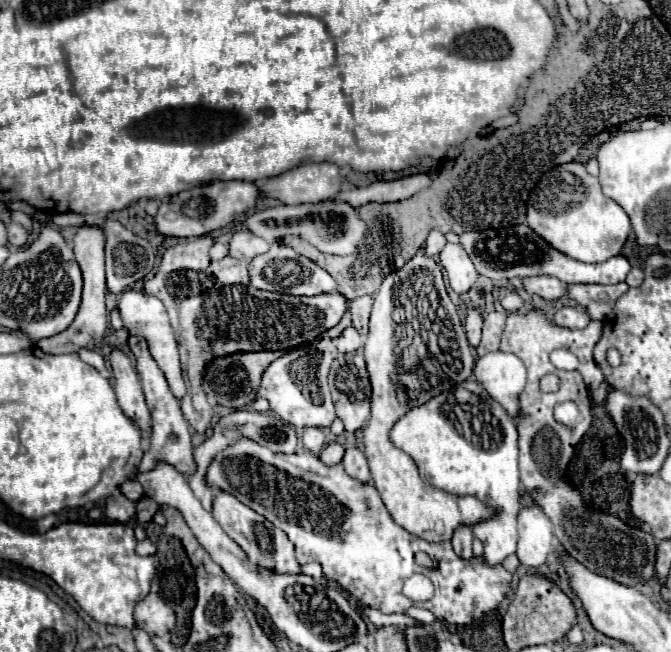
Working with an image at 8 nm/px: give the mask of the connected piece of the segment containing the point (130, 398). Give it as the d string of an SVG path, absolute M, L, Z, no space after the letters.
M112 348L110 354L110 362L112 362L112 372L114 372L114 392L118 396L118 404L124 410L126 416L130 416L142 432L150 432L150 412L144 400L144 392L138 380L138 374L132 366L130 356L120 350L120 348Z

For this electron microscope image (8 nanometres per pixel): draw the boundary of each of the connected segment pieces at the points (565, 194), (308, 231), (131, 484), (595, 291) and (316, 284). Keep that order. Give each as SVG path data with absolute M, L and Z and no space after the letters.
M566 162L542 174L526 206L528 226L552 244L552 248L580 262L604 262L618 256L630 234L628 214L612 198L602 194L598 178L590 176L580 162Z
M338 198L332 200L322 200L316 204L298 204L298 206L274 206L274 208L262 208L256 212L250 212L244 220L244 226L248 232L264 238L270 242L270 238L278 240L284 236L298 236L312 246L316 246L320 252L326 254L338 254L338 256L348 256L354 254L358 248L360 240L366 234L366 224L358 214L358 208L354 208L348 202L342 202Z
M128 480L128 482L124 482L124 484L120 486L120 492L134 502L140 500L144 494L144 490L138 480Z
M626 282L620 284L566 284L568 298L584 306L590 314L590 320L604 320L606 314L612 310L616 300L628 290Z
M272 244L272 248L266 254L252 258L248 270L250 270L250 284L260 290L284 292L292 296L314 296L322 292L336 292L336 280L326 270L322 270L312 260L300 256L296 250L282 244Z

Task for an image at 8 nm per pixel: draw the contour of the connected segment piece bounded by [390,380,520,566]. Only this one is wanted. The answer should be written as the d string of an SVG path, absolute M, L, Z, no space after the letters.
M470 380L466 388L452 388L424 406L412 408L396 422L390 440L416 462L420 474L424 470L424 478L434 488L456 496L474 496L496 510L494 518L472 526L474 536L484 544L484 558L490 566L516 552L516 516L520 512L518 432L504 408L486 394L484 386Z

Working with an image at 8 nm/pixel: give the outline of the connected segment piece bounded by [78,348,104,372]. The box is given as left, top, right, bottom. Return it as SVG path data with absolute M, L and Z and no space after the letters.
M82 348L82 350L78 350L78 354L80 354L80 358L82 358L86 364L94 366L98 372L104 372L104 358L102 358L98 352L88 350L88 348Z

